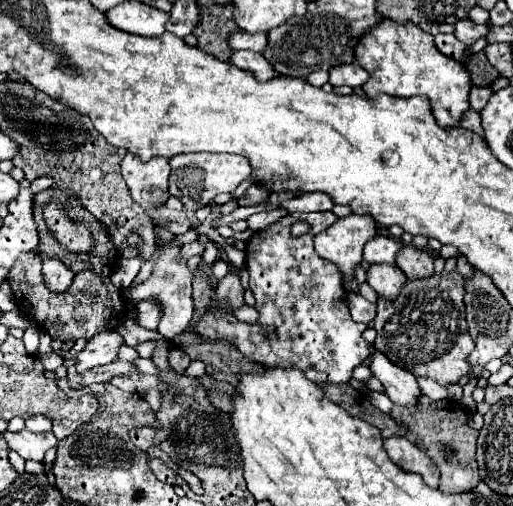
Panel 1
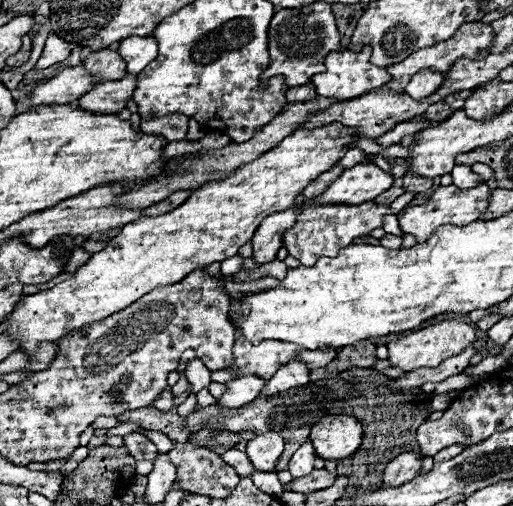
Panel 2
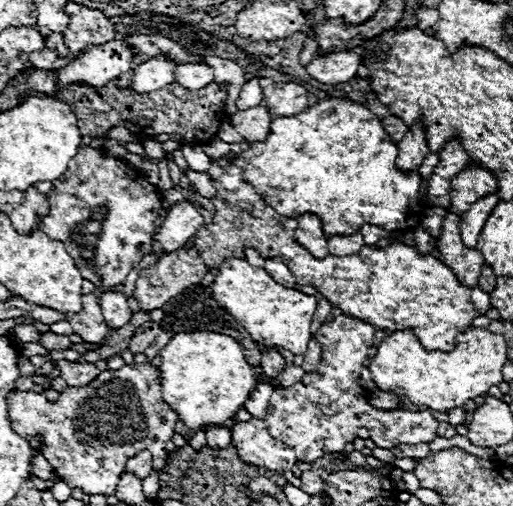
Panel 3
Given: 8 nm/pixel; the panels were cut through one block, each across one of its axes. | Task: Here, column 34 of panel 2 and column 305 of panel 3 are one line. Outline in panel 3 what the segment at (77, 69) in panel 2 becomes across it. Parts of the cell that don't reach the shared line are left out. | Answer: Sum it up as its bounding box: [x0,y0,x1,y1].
[262,82,308,116]

